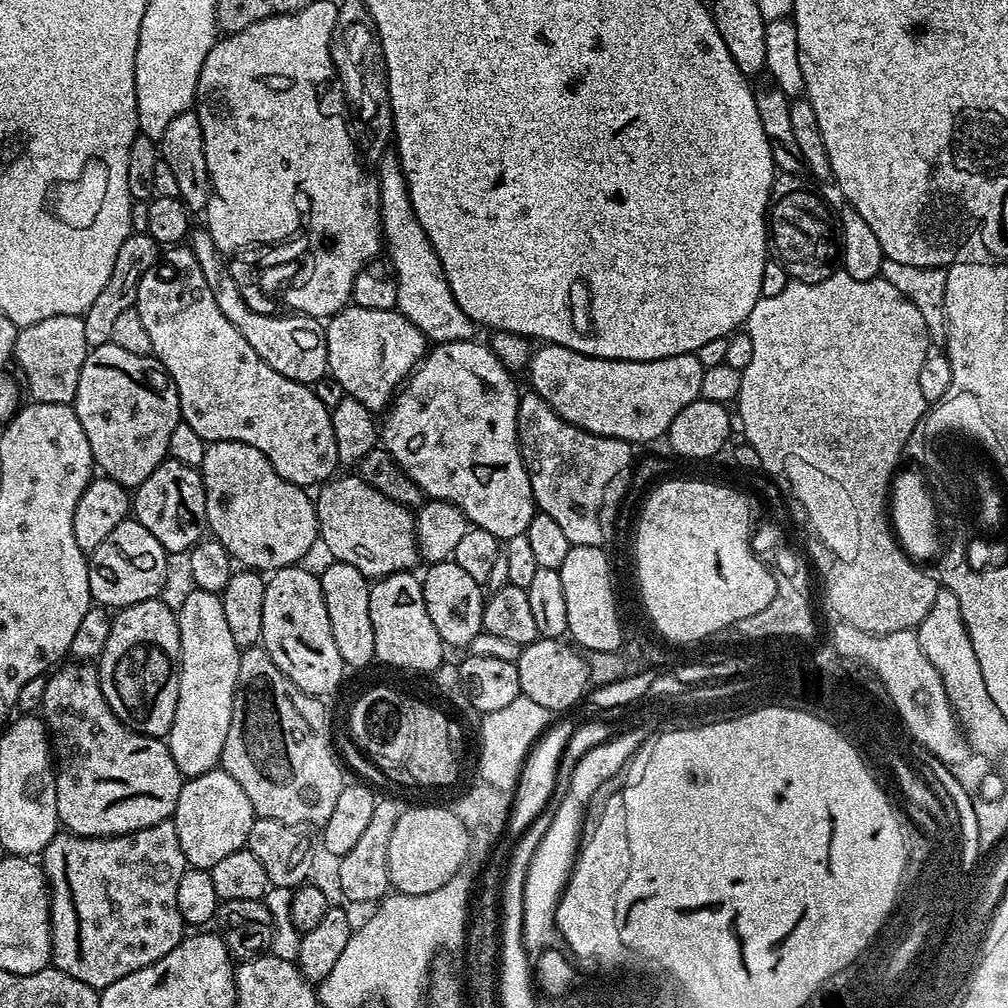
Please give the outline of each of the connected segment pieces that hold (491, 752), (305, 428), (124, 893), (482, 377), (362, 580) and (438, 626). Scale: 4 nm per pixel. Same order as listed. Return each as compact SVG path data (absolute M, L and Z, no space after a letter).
M520 695L502 710L485 713L481 720L480 758L476 761L476 768L498 788L508 788L512 782L517 782L529 750L551 725L552 714L538 702Z
M168 246L163 249L156 264L142 274L134 307L150 336L151 355L168 371L176 388L181 421L189 424L205 442L246 442L254 446L254 450L262 450L270 466L274 466L286 482L294 482L305 490L311 489L311 484L323 485L337 475L340 459L338 446L334 446L331 411L318 400L309 385L278 374L278 370L266 366L266 362L254 354L254 346L250 346L234 322L218 310L218 302L214 302L214 294L210 294L210 286L206 286L202 266L198 266L198 258L194 258L191 247Z
M175 819L121 836L75 836L61 831L44 848L42 867L50 885L51 963L86 986L102 990L118 978L166 958L186 935L184 919L178 914L178 882L182 882L186 865Z
M473 338L433 343L383 413L378 436L383 448L423 490L425 497L458 506L471 527L490 530L497 540L506 542L524 535L530 518L536 516L538 509L516 435L521 393L516 392L513 373L498 362L487 343L479 344L478 341Z
M332 562L329 565L325 572L319 573L319 578L326 614L330 614L330 630L334 630L334 643L338 645L338 654L342 654L342 662L349 669L364 668L376 660L374 626L370 626L369 577L349 564Z
M455 559L437 560L429 563L427 567L428 573L423 573L422 576L424 597L426 598L426 614L430 614L430 622L434 622L434 630L438 630L438 638L443 644L449 649L467 649L468 644L474 642L474 638L478 638L478 634L484 631L482 614L484 613L484 601L486 599L485 589L478 582L474 582L474 578L470 578L470 574L466 574L466 570L462 570L462 566L458 566Z

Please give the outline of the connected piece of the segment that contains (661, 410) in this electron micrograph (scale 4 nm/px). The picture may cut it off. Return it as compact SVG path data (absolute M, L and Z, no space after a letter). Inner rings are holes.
M547 342L541 343L539 347L532 353L532 360L528 363L526 369L526 377L530 383L531 391L541 396L559 414L566 422L570 422L574 426L578 426L582 430L586 430L590 434L598 434L606 438L618 438L625 440L628 444L639 446L639 444L648 444L651 440L656 440L667 433L670 422L674 422L674 418L678 418L678 414L682 414L682 410L686 410L686 406L690 406L690 402L700 399L700 391L702 390L702 374L704 366L699 362L695 352L687 352L686 354L674 354L670 358L658 358L657 360L607 360L606 358L598 358L597 356L587 356L578 350L570 350L566 346L558 346Z

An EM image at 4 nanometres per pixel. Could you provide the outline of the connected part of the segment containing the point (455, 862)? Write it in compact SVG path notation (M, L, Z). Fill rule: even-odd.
M405 807L390 834L389 885L402 894L430 894L430 890L438 890L438 886L450 882L450 878L459 868L465 867L466 861L469 859L469 839L469 827L462 824L451 807L450 809Z

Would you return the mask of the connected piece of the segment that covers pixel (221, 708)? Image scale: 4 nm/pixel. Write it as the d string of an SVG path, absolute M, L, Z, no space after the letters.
M201 588L181 602L176 612L178 638L180 639L180 673L178 674L178 710L174 710L174 722L170 726L166 743L178 766L181 777L191 778L206 774L220 763L222 746L226 746L226 734L230 730L230 714L234 710L234 686L238 682L238 662L242 651L230 634L226 613L222 611L219 595Z

